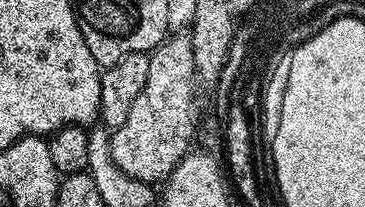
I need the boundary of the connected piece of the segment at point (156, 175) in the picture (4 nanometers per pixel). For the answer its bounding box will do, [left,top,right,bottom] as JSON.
[109,36,197,183]

